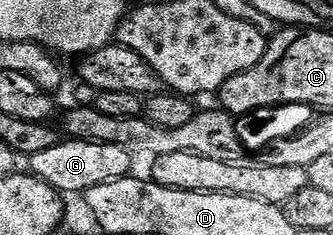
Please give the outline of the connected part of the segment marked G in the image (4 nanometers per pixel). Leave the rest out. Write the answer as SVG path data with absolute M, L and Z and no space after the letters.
M63 138L58 144L49 146L49 150L41 150L41 154L29 157L29 164L30 171L49 186L53 186L56 192L86 194L93 186L101 186L105 182L132 175L131 160L133 161L133 153L116 144Z

